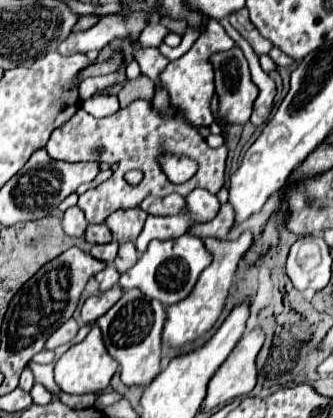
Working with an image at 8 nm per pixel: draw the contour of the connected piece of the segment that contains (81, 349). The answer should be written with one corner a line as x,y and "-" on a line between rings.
94,324
88,332
88,336
72,346
54,366
54,380
58,384
58,388
62,392
68,392
68,394
96,394
104,388
108,388
114,372
116,372
118,364
114,362
114,358
110,358
110,354
106,354
106,348
104,348
104,342
102,342
102,334
98,330
98,326

